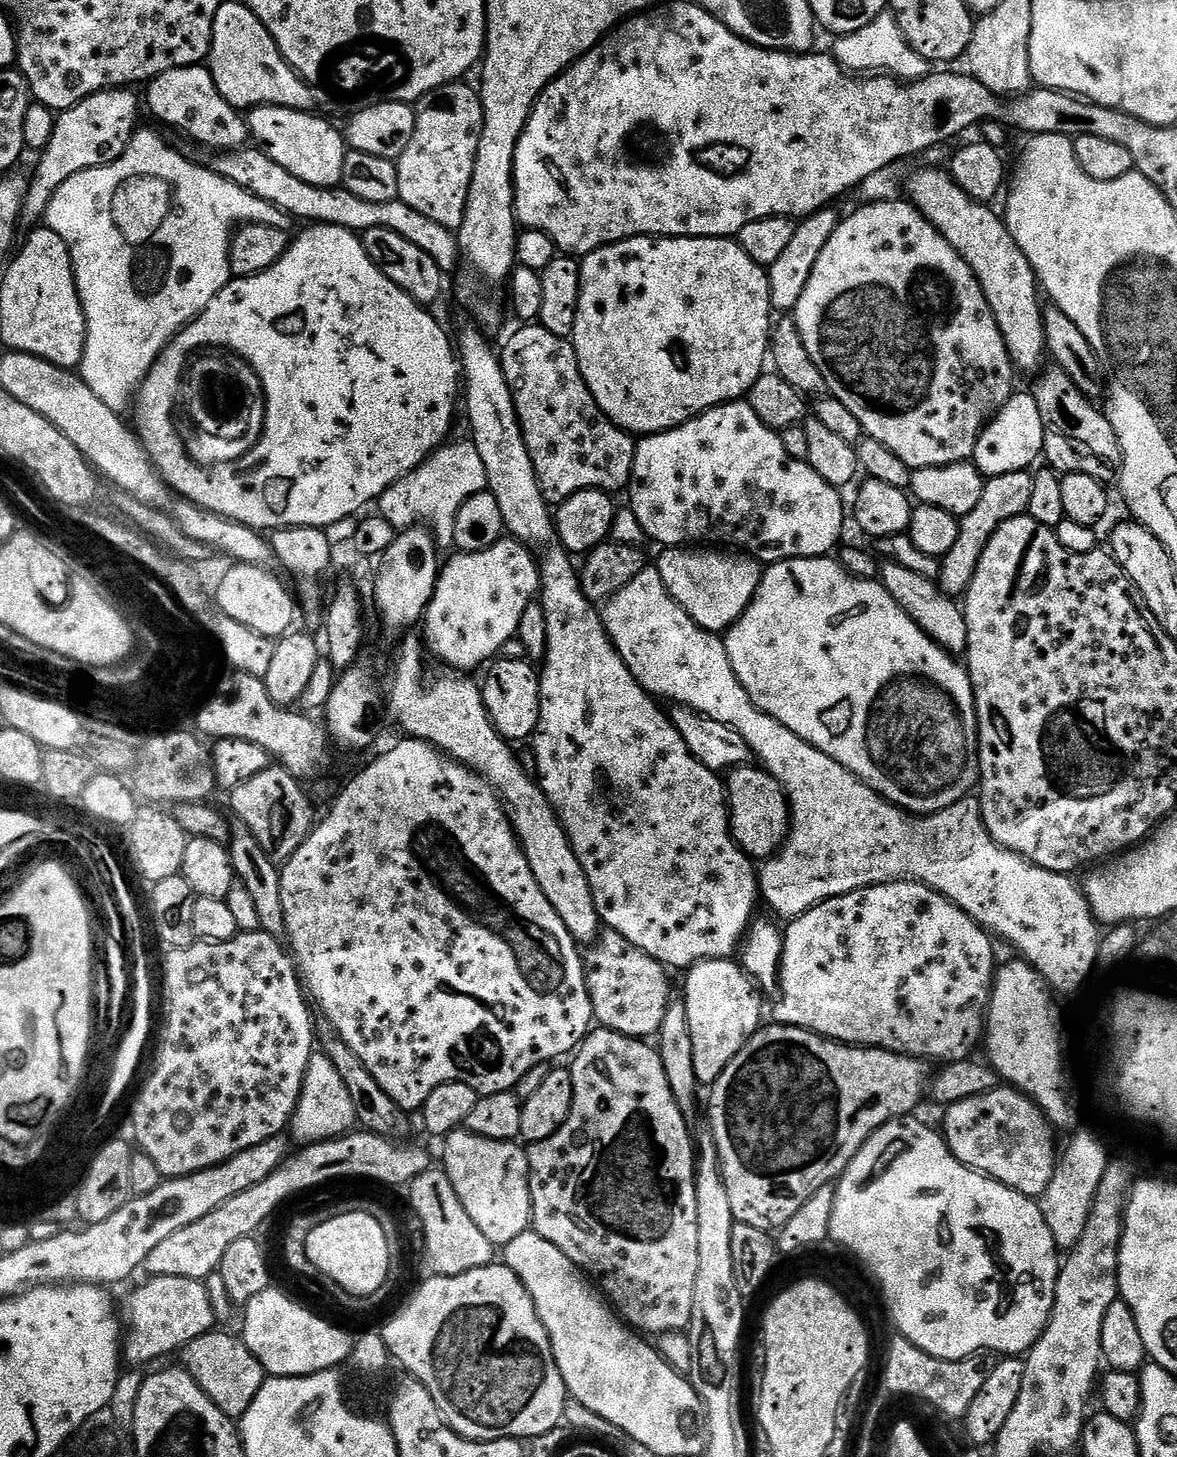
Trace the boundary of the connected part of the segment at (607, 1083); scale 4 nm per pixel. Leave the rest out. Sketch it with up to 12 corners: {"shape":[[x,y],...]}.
{"shape":[[593,1027],[531,1145],[531,1227],[637,1333],[687,1329],[694,1138]]}

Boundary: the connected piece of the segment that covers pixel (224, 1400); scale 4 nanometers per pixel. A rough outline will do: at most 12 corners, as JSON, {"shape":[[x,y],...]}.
{"shape":[[213,1330],[182,1367],[228,1416],[243,1418],[266,1379],[239,1335]]}

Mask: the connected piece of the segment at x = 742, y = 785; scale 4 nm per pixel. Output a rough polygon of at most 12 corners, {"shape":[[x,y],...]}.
{"shape":[[760,766],[726,776],[732,838],[753,861],[780,851],[790,809]]}

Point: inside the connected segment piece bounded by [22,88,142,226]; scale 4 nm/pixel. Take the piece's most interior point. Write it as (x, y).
(95, 133)

